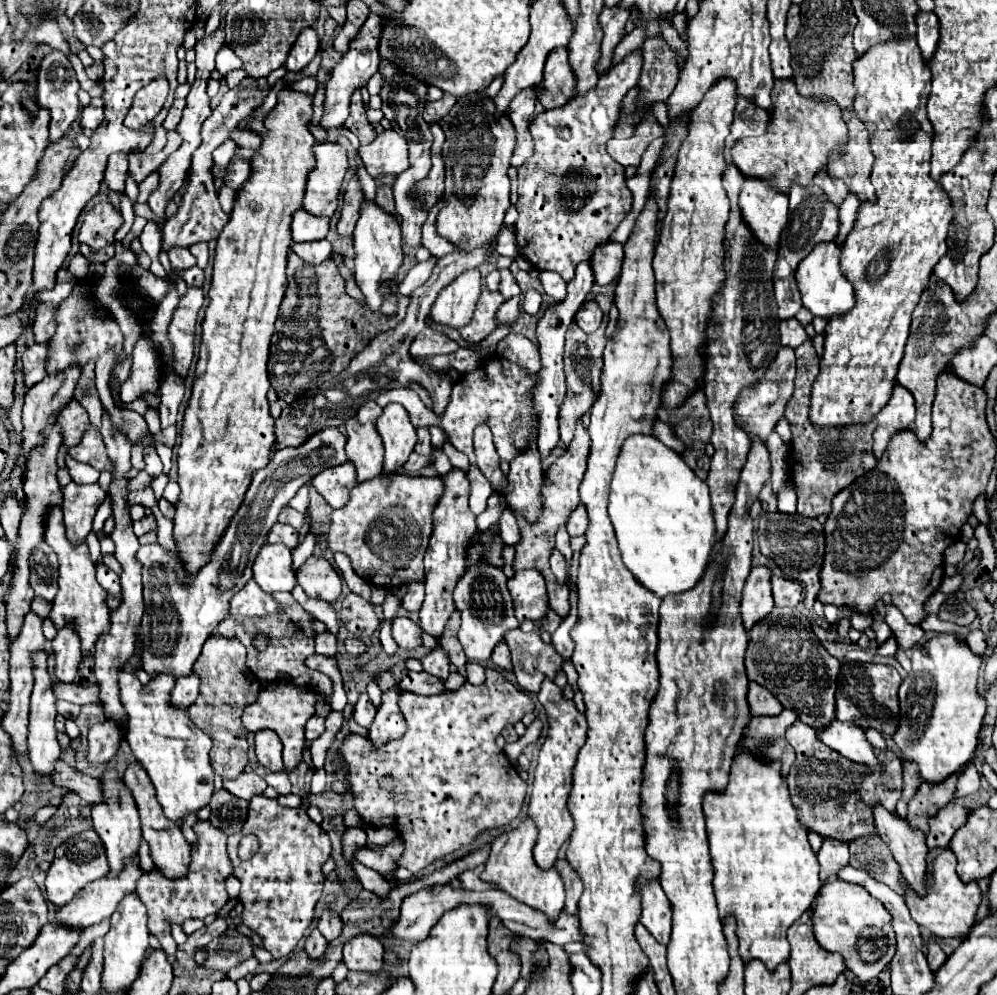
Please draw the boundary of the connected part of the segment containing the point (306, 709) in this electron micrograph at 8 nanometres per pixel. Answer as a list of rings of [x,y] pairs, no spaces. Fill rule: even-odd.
[[[276,679],[268,683],[254,705],[248,705],[242,715],[242,725],[248,731],[262,731],[270,729],[274,731],[283,745],[284,768],[294,768],[302,760],[304,748],[304,725],[306,721],[316,713],[316,693],[310,691],[310,687],[296,687],[290,683],[290,679]]]

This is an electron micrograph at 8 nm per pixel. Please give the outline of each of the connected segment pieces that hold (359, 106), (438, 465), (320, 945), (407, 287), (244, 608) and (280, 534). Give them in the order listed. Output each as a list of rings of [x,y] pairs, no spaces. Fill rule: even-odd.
[[[356,91],[356,93],[352,95],[350,117],[344,121],[344,127],[350,129],[350,131],[360,139],[360,145],[370,143],[370,141],[376,137],[374,125],[366,119],[366,107],[364,107],[364,103],[362,103],[360,91]]]
[[[432,448],[432,452],[435,456],[435,468],[440,475],[448,473],[452,469],[452,465],[448,457],[442,450]]]
[[[312,929],[312,933],[306,939],[306,947],[304,949],[306,949],[306,953],[308,953],[310,959],[318,959],[318,957],[324,955],[324,951],[326,951],[326,939],[322,937],[322,933],[318,929]]]
[[[432,256],[427,261],[413,266],[404,280],[398,284],[397,291],[404,296],[409,296],[429,279],[436,262],[437,259]]]
[[[250,579],[240,593],[234,595],[230,601],[230,613],[232,615],[272,615],[280,609],[278,601],[272,599],[272,595],[262,593],[258,589],[258,583]]]
[[[276,523],[268,535],[268,543],[282,543],[286,545],[288,549],[296,549],[298,545],[298,531],[290,525],[282,525],[282,523]]]

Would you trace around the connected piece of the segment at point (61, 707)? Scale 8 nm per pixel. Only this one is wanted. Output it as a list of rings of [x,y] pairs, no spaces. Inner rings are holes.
[[[58,701],[56,703],[58,707],[58,713],[66,719],[76,719],[80,715],[80,707],[78,705],[72,705],[72,703],[66,703],[66,701]]]

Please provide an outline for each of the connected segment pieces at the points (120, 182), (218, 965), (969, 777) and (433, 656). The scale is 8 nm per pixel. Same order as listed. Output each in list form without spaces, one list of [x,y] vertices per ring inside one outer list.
[[[114,153],[108,159],[104,183],[114,191],[124,191],[124,181],[128,173],[128,155],[126,153]]]
[[[242,933],[238,937],[236,935],[234,937],[226,937],[226,935],[216,937],[206,945],[206,949],[210,955],[206,961],[206,967],[220,969],[220,971],[228,971],[254,955],[250,939]]]
[[[968,767],[966,773],[960,775],[958,779],[958,787],[956,787],[956,793],[954,797],[966,797],[970,793],[976,793],[980,787],[980,777],[978,777],[978,771],[974,767]]]
[[[434,649],[430,651],[424,659],[422,659],[422,667],[426,673],[438,677],[440,681],[446,681],[448,679],[448,673],[450,673],[450,657],[444,649]]]

